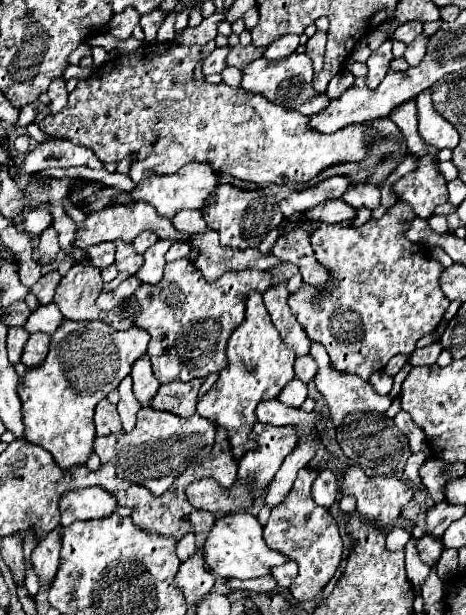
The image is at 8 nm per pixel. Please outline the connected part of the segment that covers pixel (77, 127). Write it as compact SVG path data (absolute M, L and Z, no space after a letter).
M147 43L141 49L117 55L117 59L109 59L101 67L97 67L97 75L81 79L77 87L69 93L67 109L57 113L55 117L47 117L39 123L39 127L51 137L69 139L75 145L91 149L99 161L119 163L125 157L131 159L131 179L135 183L143 181L145 173L171 175L179 171L183 165L191 161L205 161L215 171L233 175L235 179L265 185L287 185L287 183L305 183L317 177L331 165L361 161L367 155L369 141L377 139L399 139L397 125L389 119L375 119L367 125L349 125L331 135L317 133L309 127L309 117L287 111L287 107L279 107L261 95L251 95L243 91L243 87L229 87L225 83L211 85L195 79L193 71L197 59L201 55L201 47L185 47L173 43Z

